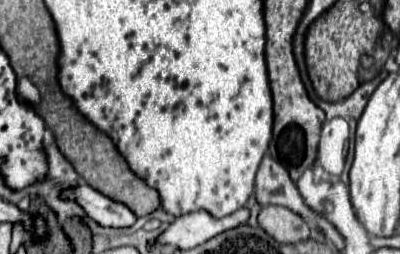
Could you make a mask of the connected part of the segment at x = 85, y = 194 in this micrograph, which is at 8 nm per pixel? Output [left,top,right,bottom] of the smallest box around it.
[60,182,136,228]

